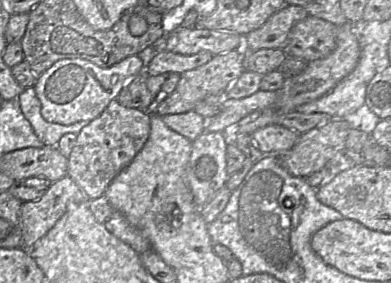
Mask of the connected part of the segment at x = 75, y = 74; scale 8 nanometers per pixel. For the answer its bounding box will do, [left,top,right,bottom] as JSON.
[35,55,144,125]

